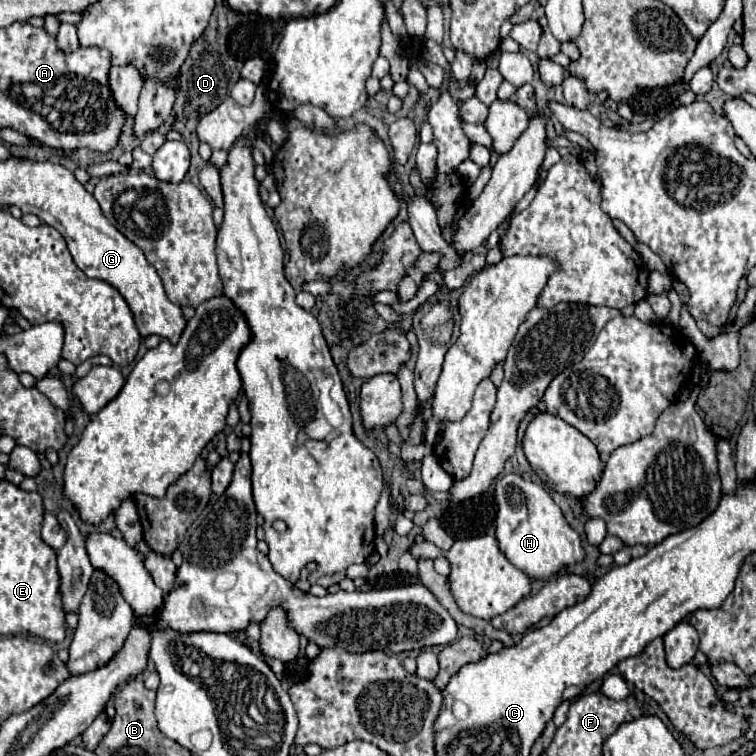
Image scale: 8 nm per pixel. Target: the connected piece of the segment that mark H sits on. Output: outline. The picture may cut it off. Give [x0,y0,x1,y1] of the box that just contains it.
[496,474,586,580]

